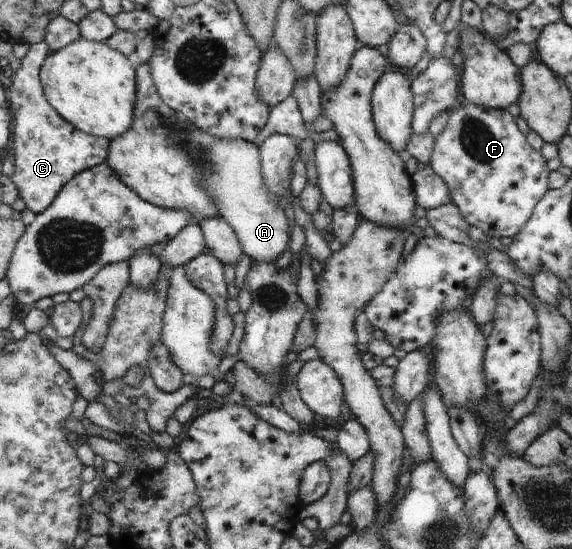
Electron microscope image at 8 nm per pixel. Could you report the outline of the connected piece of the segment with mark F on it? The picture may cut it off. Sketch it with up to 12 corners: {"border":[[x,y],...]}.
{"border":[[459,94],[430,167],[469,225],[513,238],[549,186],[506,109]]}

